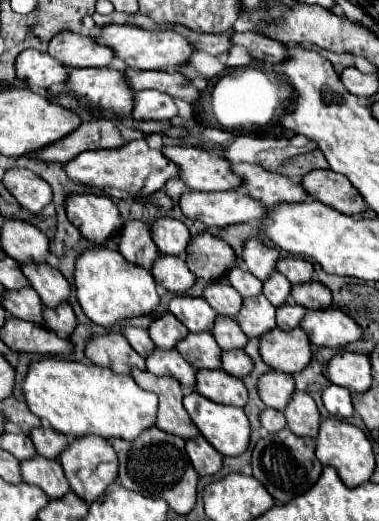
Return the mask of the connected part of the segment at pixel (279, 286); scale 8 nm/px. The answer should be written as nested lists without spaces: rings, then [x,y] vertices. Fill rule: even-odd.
[[[273,272],[271,278],[267,282],[263,282],[263,294],[275,308],[279,308],[279,306],[287,304],[289,296],[291,296],[291,282],[287,282],[287,278],[283,274]]]

